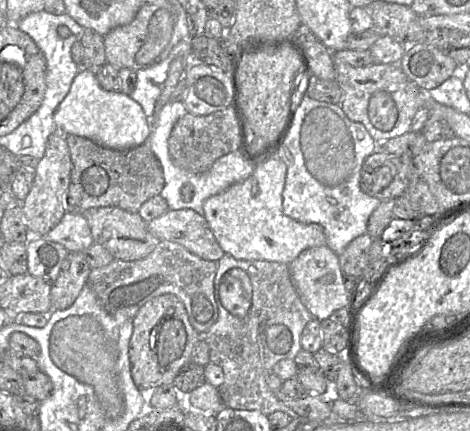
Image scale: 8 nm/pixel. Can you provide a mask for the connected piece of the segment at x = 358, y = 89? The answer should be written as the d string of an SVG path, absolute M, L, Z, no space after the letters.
M343 62L335 63L335 70L342 90L343 112L350 120L363 124L378 144L409 132L415 113L427 103L428 91L421 90L410 80L399 63L353 67Z

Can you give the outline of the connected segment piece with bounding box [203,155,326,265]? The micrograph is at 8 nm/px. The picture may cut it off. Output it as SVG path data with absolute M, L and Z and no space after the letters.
M277 155L255 166L247 179L205 200L204 216L226 254L239 260L266 260L289 265L302 251L326 245L321 225L304 224L283 213L286 174L287 166Z

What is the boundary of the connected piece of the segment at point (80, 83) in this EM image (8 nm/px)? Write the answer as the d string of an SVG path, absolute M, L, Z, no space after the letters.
M80 69L54 113L58 131L88 138L110 149L129 149L148 141L150 128L142 107L121 91L103 89L90 70Z

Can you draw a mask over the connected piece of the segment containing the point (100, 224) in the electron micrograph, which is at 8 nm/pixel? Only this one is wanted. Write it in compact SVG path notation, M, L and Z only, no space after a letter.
M117 207L92 208L83 213L91 229L94 243L102 245L114 257L124 261L140 260L147 257L160 243L138 213Z

